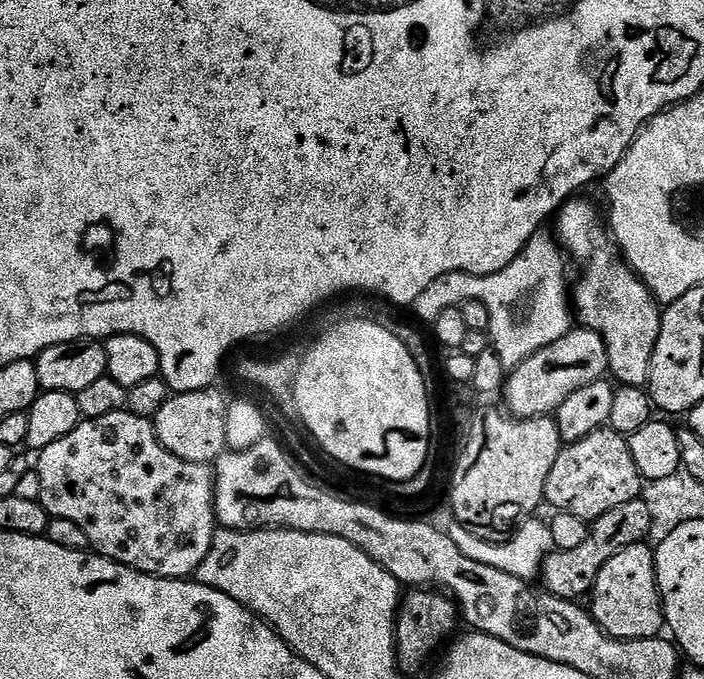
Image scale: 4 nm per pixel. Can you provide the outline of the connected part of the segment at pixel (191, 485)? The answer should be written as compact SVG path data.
M115 412L106 414L106 418L94 418L93 420L81 419L80 424L66 438L58 438L51 446L46 446L46 450L38 453L37 464L34 464L34 470L42 478L42 494L39 502L46 509L49 517L66 518L66 522L78 522L86 534L91 551L98 556L105 556L107 560L118 562L127 568L138 570L142 574L151 576L161 576L167 580L186 580L195 577L198 566L210 554L210 546L214 534L218 531L218 521L216 518L216 474L212 464L199 464L198 462L186 462L170 450L162 446L162 442L156 433L156 425L146 418L138 418L138 414L129 412Z

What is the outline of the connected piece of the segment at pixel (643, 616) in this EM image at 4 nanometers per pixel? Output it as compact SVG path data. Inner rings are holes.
M647 543L626 546L626 550L618 550L596 579L596 585L590 593L590 611L593 618L602 626L607 636L613 636L616 640L641 640L642 638L654 638L665 631L664 606L660 602L660 587L656 581L656 554Z

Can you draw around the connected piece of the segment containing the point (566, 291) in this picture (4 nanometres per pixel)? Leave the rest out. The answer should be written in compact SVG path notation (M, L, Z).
M541 230L530 238L518 258L502 270L489 276L451 272L438 278L422 294L418 294L414 305L416 316L428 326L435 325L444 310L462 306L466 302L482 302L490 310L490 333L494 351L502 358L506 370L522 366L538 350L558 342L574 327L574 308L570 303L570 280L564 265L565 253L551 231Z

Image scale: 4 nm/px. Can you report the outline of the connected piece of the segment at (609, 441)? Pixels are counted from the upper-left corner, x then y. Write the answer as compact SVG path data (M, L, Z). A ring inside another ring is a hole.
M609 426L582 438L582 442L561 447L550 478L546 478L544 499L547 507L556 512L574 514L591 522L618 506L626 506L626 502L641 499L640 487L638 466L634 466L627 439Z

